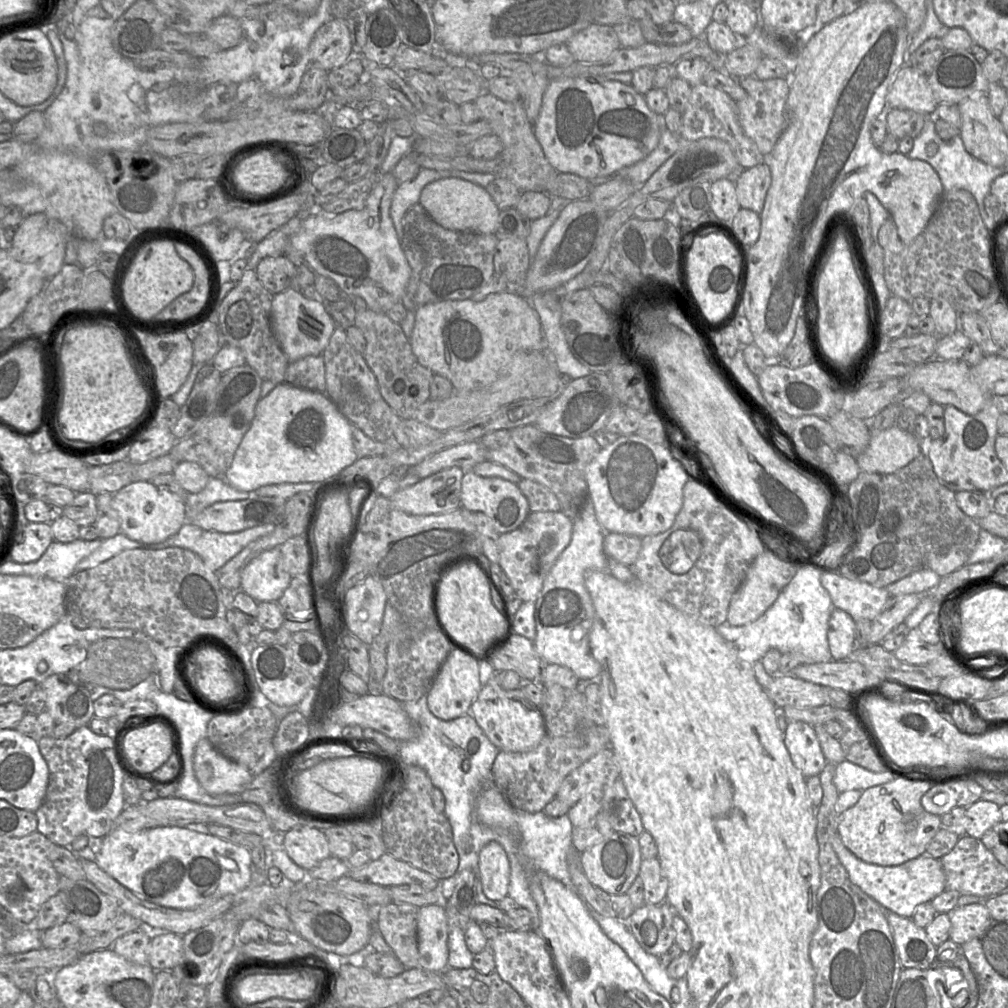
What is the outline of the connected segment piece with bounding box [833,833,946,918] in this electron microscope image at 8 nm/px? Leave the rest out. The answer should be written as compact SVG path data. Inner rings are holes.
M838 833L833 836L833 849L847 870L851 882L887 911L899 916L912 918L919 905L931 902L946 890L946 876L940 859L935 859L926 853L900 865L880 866L867 863L856 857L844 845Z

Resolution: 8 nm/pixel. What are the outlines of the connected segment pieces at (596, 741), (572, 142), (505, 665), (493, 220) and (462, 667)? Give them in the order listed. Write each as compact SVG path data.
M594 725L589 731L588 742L582 748L570 748L562 741L545 735L539 745L528 752L500 751L492 765L491 783L515 810L539 812L555 797L567 775L605 748L610 748L606 726Z
M560 78L550 80L543 95L534 135L549 164L559 173L570 173L587 180L611 176L648 156L658 145L664 115L653 112L630 84L602 78Z
M514 633L509 643L495 653L490 660L495 671L515 671L522 682L537 682L543 663L532 641Z
M443 178L427 184L421 191L419 204L445 229L485 235L495 234L501 212L485 188L460 178Z
M452 648L431 683L427 693L427 705L437 718L444 721L453 720L470 711L480 689L479 663L462 651Z

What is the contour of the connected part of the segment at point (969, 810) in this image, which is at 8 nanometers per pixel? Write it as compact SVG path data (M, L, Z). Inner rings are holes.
M978 800L966 808L966 834L971 837L980 839L1000 821L1000 807L994 802Z

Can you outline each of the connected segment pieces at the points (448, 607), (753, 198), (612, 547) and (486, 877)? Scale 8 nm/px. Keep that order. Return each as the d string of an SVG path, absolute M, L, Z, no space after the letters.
M473 563L460 564L452 568L442 578L438 590L437 605L439 618L449 635L479 658L485 657L492 644L504 633L505 623L491 602L488 583L483 573Z
M760 163L751 168L739 170L732 178L740 207L760 214L771 184L771 173L768 165Z
M605 533L603 551L607 558L631 567L637 560L642 545L642 538L633 535Z
M490 841L481 849L478 866L485 896L494 901L508 896L510 862L500 843Z

